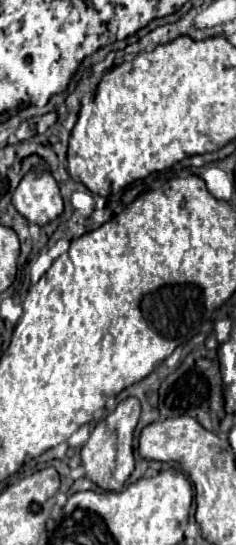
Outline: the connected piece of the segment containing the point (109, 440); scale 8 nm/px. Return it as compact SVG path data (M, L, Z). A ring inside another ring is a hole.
M128 397L118 403L118 407L104 419L100 421L94 431L90 433L90 439L80 451L82 465L86 469L86 477L94 481L98 487L106 491L116 491L122 489L124 483L128 481L130 473L134 471L134 449L132 449L132 439L134 439L134 429L140 417L140 401L136 397Z

